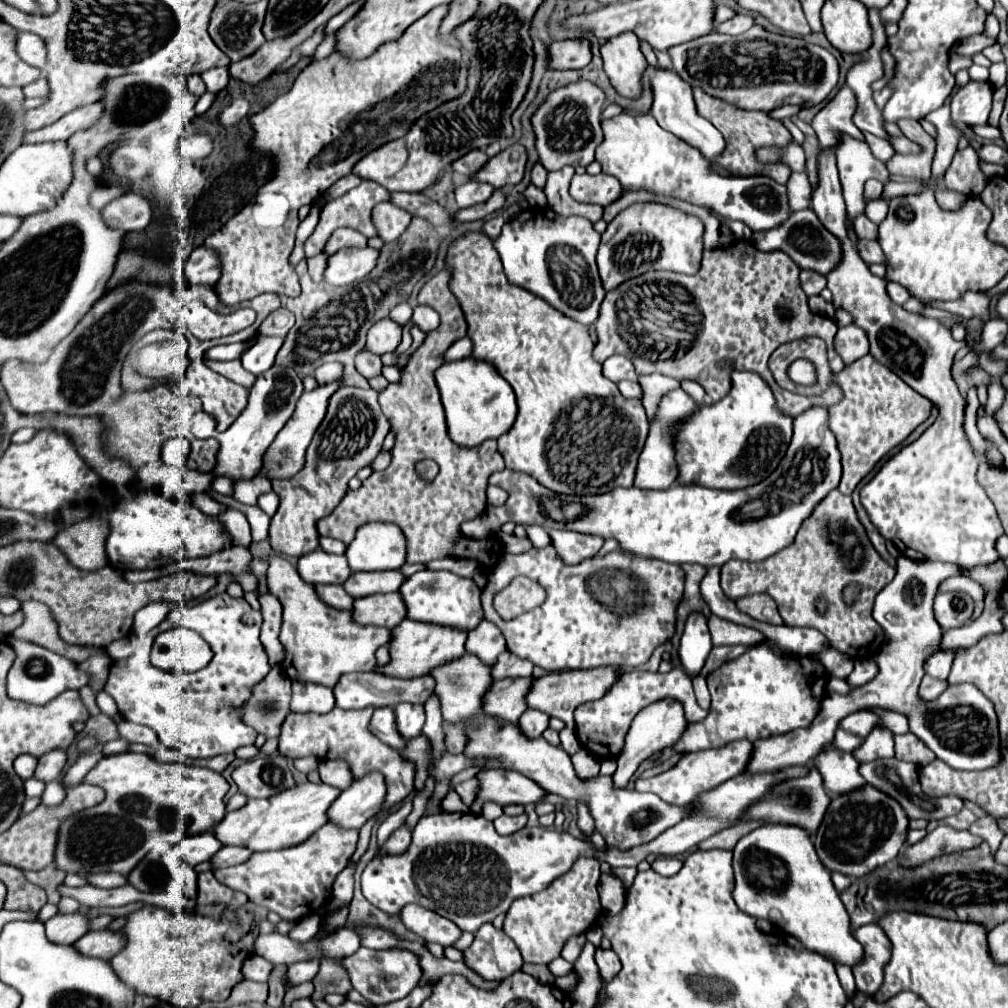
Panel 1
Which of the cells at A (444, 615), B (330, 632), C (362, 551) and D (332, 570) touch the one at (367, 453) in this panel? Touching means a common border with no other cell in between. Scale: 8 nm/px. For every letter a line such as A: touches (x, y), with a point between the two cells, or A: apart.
A: apart
B: touches (280, 553)
C: apart
D: touches (308, 552)

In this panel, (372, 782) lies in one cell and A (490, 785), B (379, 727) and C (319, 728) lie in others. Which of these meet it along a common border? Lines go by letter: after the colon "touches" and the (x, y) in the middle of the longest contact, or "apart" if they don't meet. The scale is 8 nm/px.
A: apart
B: apart
C: touches (383, 796)

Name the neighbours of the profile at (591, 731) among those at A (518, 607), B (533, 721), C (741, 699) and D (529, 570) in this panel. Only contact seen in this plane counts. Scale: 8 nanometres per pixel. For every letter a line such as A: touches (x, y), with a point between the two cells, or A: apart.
A: apart
B: apart
C: touches (700, 719)
D: touches (631, 669)

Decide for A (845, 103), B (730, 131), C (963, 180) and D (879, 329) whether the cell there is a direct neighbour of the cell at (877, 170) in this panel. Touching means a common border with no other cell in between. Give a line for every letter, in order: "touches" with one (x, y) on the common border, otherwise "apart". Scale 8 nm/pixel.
A: touches (850, 134)
B: apart
C: apart
D: touches (840, 183)

